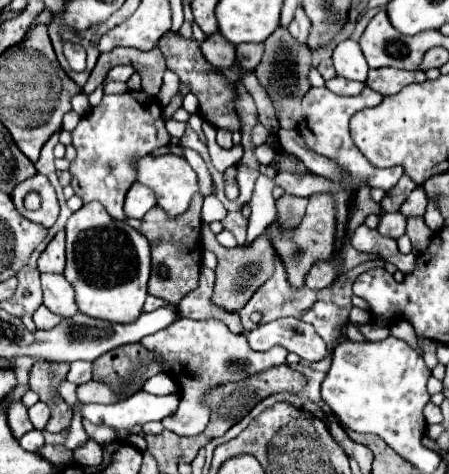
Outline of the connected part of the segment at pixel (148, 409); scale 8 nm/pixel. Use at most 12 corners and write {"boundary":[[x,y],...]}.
{"boundary":[[140,391],[112,405],[76,403],[90,423],[128,429],[176,413],[180,393],[164,397]]}

